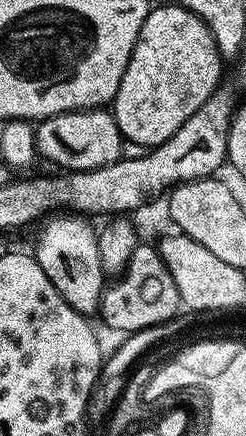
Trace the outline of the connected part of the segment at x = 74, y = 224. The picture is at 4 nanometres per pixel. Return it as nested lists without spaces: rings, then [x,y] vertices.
[[[71,211],[49,216],[39,226],[41,229],[40,234],[36,237],[34,256],[42,267],[42,271],[46,271],[46,279],[50,279],[50,283],[54,283],[58,295],[62,295],[62,299],[66,299],[66,303],[70,303],[70,307],[74,307],[74,311],[92,315],[99,310],[100,301],[104,298],[106,276],[99,258],[97,230],[94,227],[92,229],[92,225],[88,221],[91,220],[87,216],[77,215]]]

